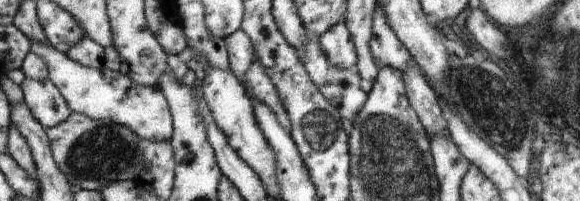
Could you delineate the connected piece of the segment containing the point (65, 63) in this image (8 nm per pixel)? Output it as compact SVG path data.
M31 42L31 51L44 59L49 72L50 79L58 87L60 94L71 107L72 113L88 115L91 119L114 120L127 129L130 129L139 139L146 139L152 142L170 141L173 133L173 122L169 104L163 95L163 92L154 86L152 88L136 84L128 75L120 71L113 71L108 67L104 69L85 67L83 64L74 62L65 52L57 51L50 44L41 42Z

